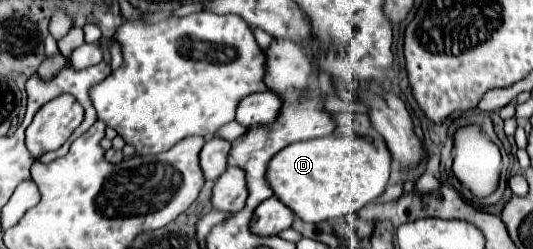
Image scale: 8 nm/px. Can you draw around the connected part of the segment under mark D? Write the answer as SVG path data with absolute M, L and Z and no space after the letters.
M325 136L297 142L283 148L267 166L267 184L303 222L331 222L357 214L365 204L375 202L389 180L391 156L383 138L369 136Z

